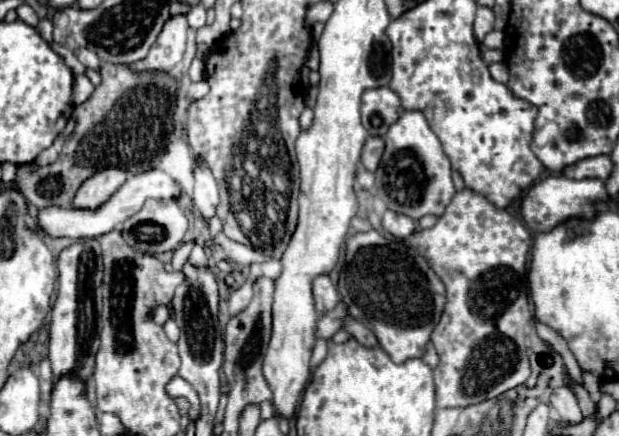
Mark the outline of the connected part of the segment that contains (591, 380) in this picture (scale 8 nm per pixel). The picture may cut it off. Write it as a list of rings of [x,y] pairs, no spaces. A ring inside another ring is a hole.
[[[589,371],[583,372],[583,378],[585,383],[585,389],[588,391],[594,403],[598,405],[602,395],[599,388],[600,379],[597,378],[593,373],[590,373]]]

